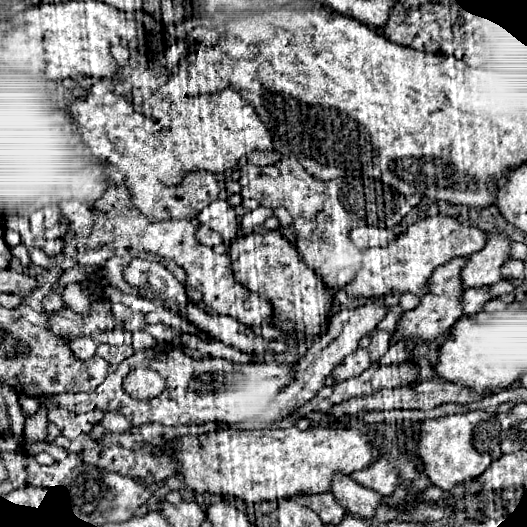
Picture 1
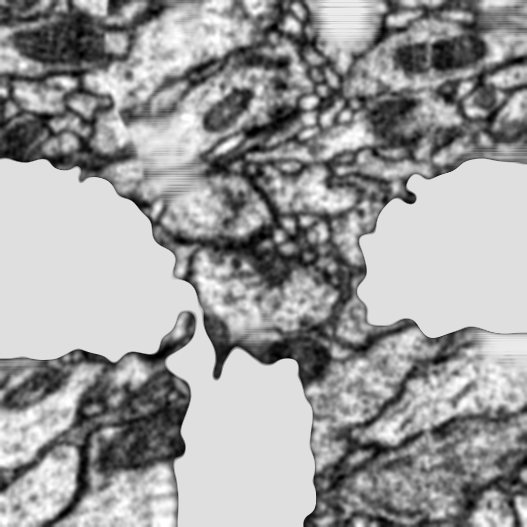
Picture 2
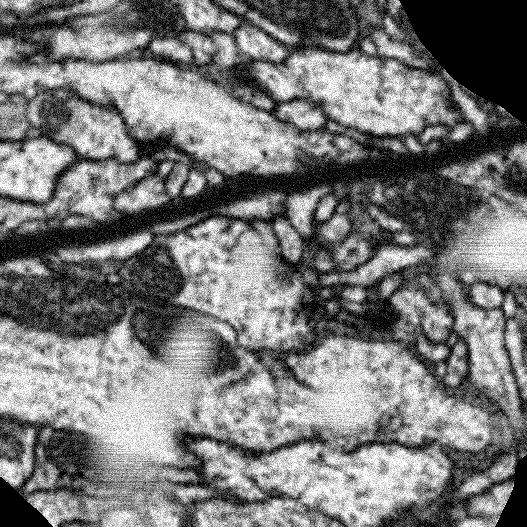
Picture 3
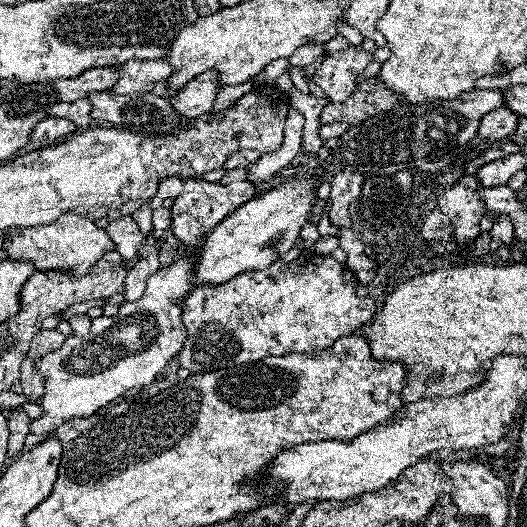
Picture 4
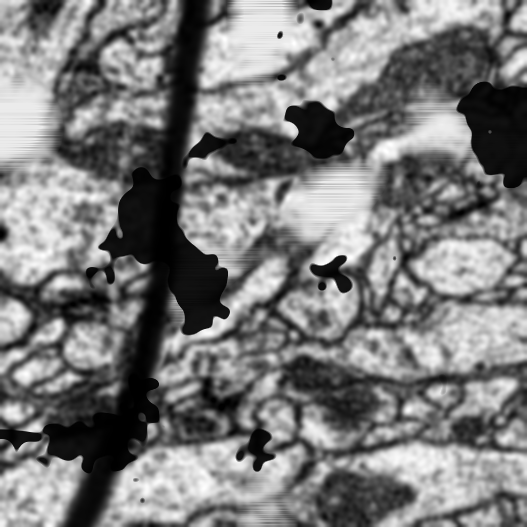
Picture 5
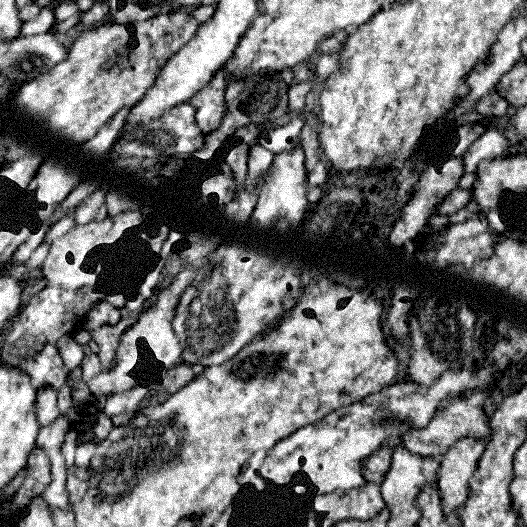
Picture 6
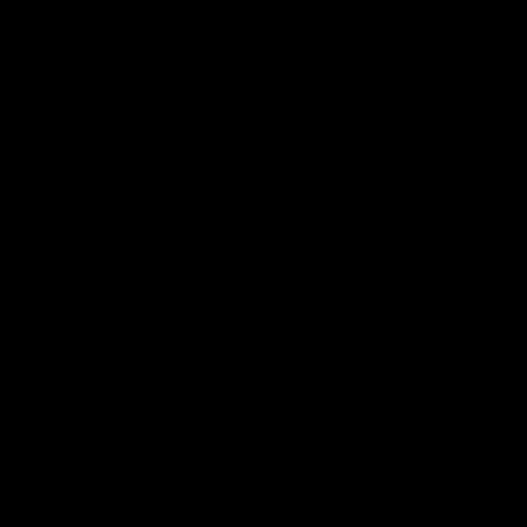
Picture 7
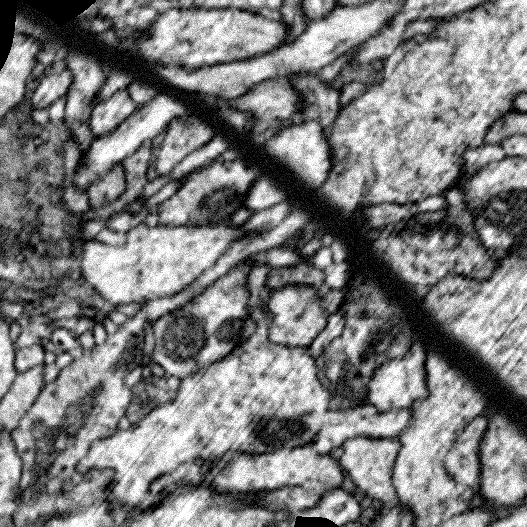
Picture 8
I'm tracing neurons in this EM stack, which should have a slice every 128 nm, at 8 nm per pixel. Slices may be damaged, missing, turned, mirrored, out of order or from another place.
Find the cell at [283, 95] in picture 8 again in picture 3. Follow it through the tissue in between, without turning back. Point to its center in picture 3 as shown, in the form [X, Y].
[302, 114]

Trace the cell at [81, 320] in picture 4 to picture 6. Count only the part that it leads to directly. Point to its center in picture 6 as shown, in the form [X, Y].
[106, 338]

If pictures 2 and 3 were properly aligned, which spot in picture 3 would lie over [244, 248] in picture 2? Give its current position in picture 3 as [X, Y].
[243, 233]

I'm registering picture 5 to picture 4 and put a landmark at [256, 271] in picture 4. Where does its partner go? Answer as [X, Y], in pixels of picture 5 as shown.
[271, 233]

